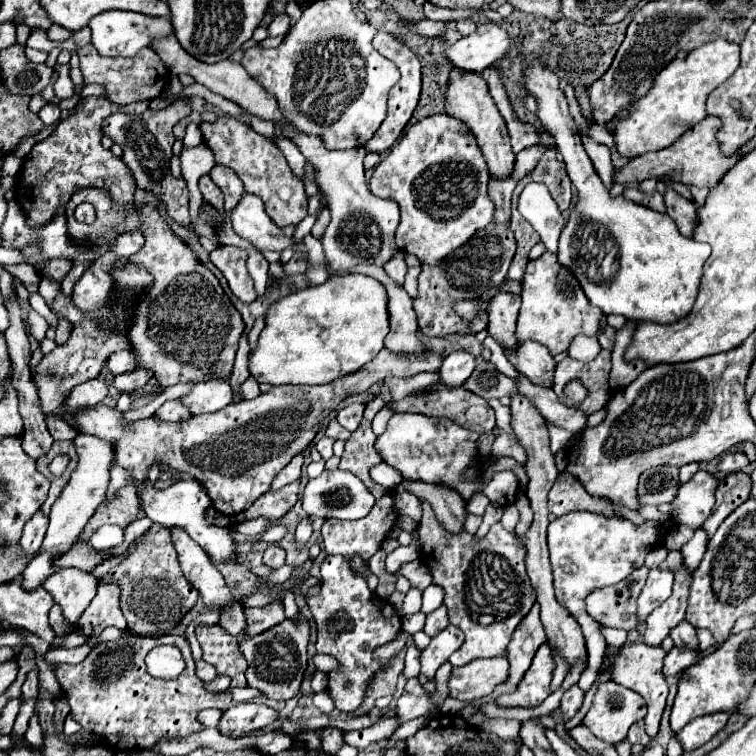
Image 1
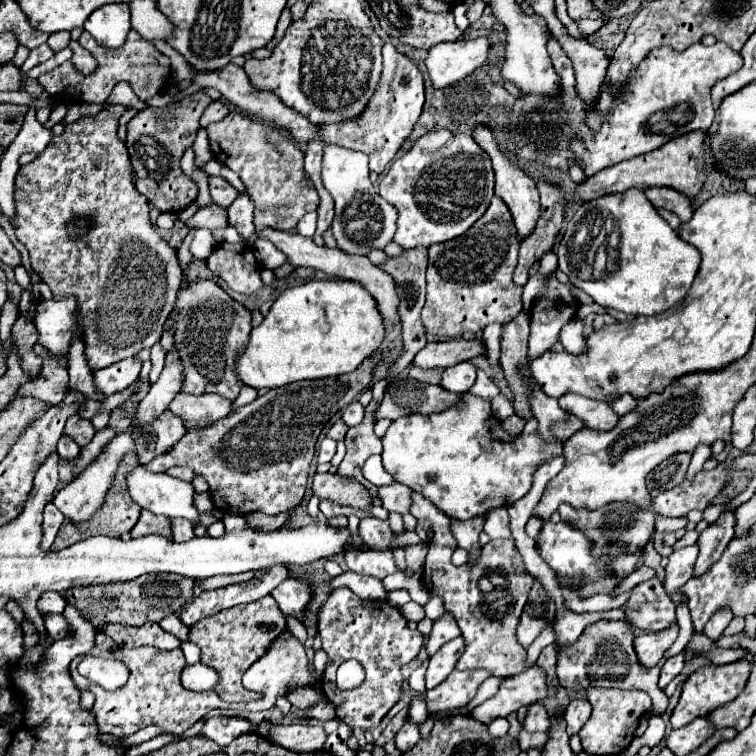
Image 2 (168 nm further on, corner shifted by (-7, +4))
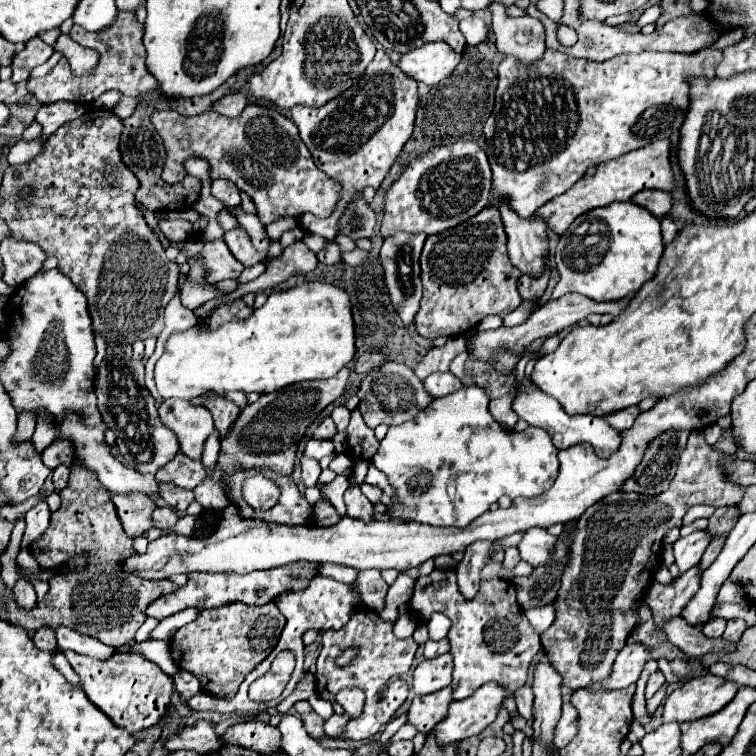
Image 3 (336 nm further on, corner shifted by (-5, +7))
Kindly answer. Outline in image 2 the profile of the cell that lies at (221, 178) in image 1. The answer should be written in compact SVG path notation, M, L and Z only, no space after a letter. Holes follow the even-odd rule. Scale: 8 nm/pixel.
M247 191L239 193L237 199L227 207L227 213L229 213L229 223L245 237L245 239L251 239L253 237L253 231L255 231L255 225L253 225L253 199Z

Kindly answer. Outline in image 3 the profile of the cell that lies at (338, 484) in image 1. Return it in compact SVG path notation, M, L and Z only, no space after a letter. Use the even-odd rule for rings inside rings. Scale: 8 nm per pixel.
M303 456L301 458L301 470L303 470L303 482L305 482L305 486L317 486L317 478L321 474L319 462L313 460L313 458Z

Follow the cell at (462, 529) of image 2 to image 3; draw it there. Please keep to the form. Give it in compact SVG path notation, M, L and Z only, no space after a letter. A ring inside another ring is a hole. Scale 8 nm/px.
M491 542L471 544L465 550L465 556L463 556L463 560L459 562L459 566L455 570L459 592L465 596L465 600L473 600L477 590L479 590L479 572L489 562L489 558L487 558L489 546L491 546Z

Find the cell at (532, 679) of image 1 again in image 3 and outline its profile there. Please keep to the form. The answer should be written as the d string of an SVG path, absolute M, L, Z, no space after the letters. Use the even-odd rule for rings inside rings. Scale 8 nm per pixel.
M485 684L485 688L479 688L469 700L451 702L447 716L433 728L433 736L435 736L437 744L443 748L447 744L461 742L465 738L471 738L471 736L483 732L495 720L495 714L499 710L499 706L503 704L503 696L507 696L507 694L509 692L503 692L503 688L493 688L493 684Z

